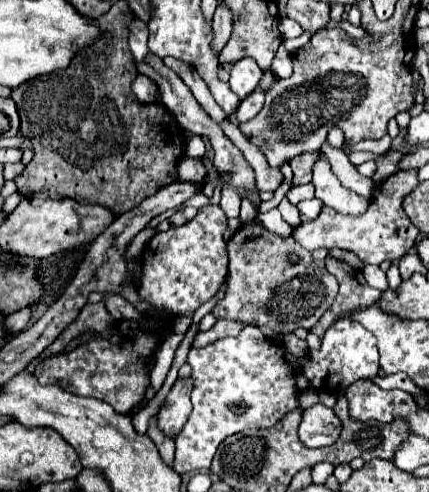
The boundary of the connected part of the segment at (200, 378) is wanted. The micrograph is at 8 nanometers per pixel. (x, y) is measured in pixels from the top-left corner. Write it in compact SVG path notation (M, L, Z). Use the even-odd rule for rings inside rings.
M349 317L333 323L321 337L321 347L307 351L303 357L289 355L284 346L275 344L257 327L247 325L237 337L223 337L207 347L191 349L187 361L193 367L195 389L189 421L175 437L177 449L171 469L177 473L209 469L219 443L229 435L273 427L289 411L299 409L301 391L337 391L357 379L371 379L379 371L377 339ZM339 323L343 323L343 343Z

